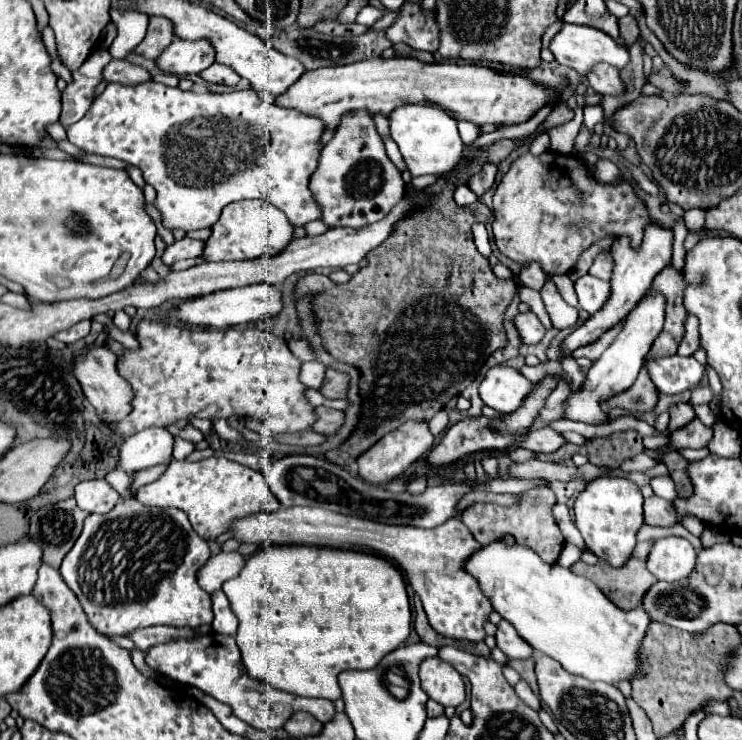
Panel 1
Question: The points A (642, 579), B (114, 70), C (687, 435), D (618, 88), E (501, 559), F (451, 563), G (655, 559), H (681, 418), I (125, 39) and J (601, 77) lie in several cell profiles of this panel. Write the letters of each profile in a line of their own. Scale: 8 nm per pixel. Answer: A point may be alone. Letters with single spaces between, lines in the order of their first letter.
A
B
C
D J
E
F
G
H
I

